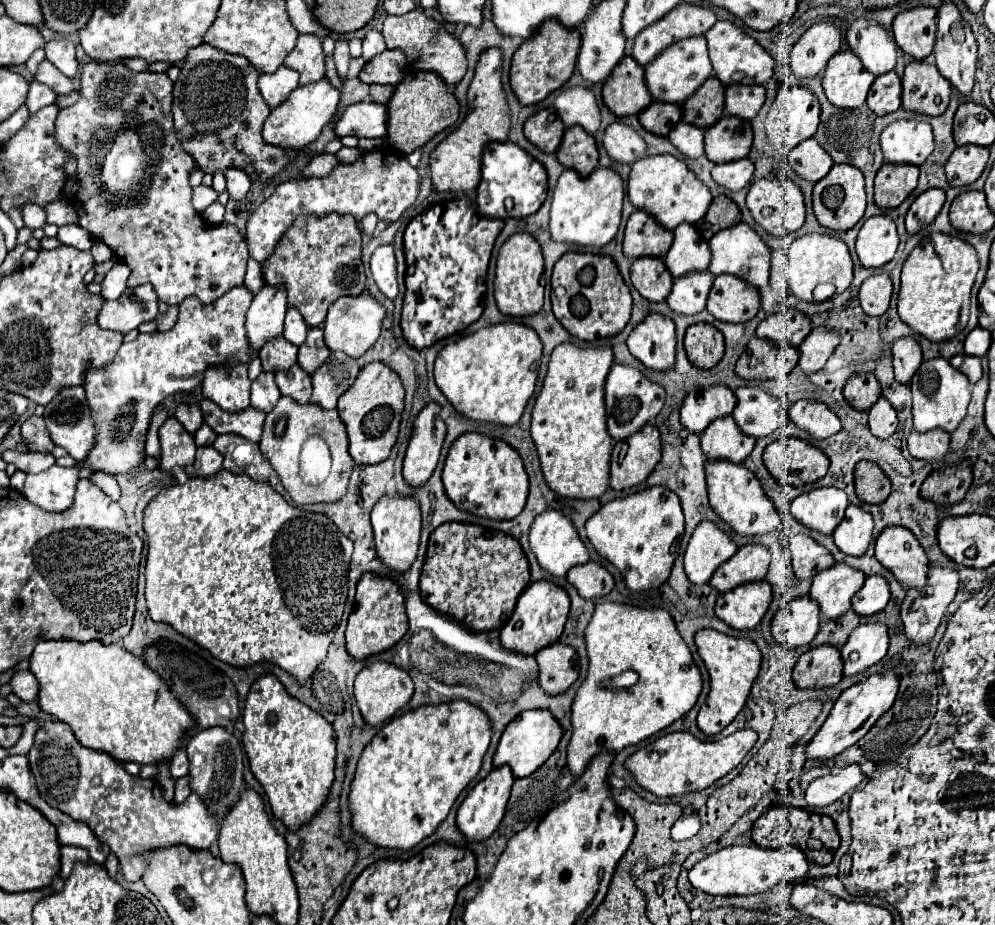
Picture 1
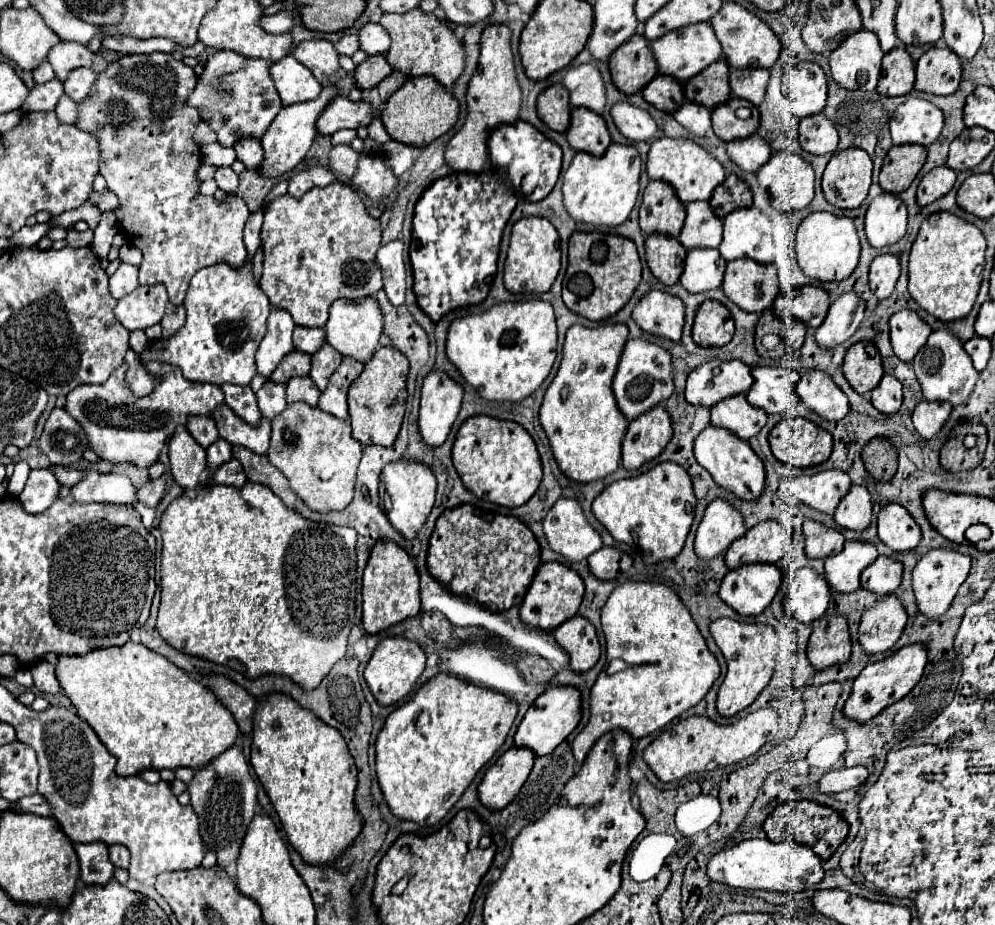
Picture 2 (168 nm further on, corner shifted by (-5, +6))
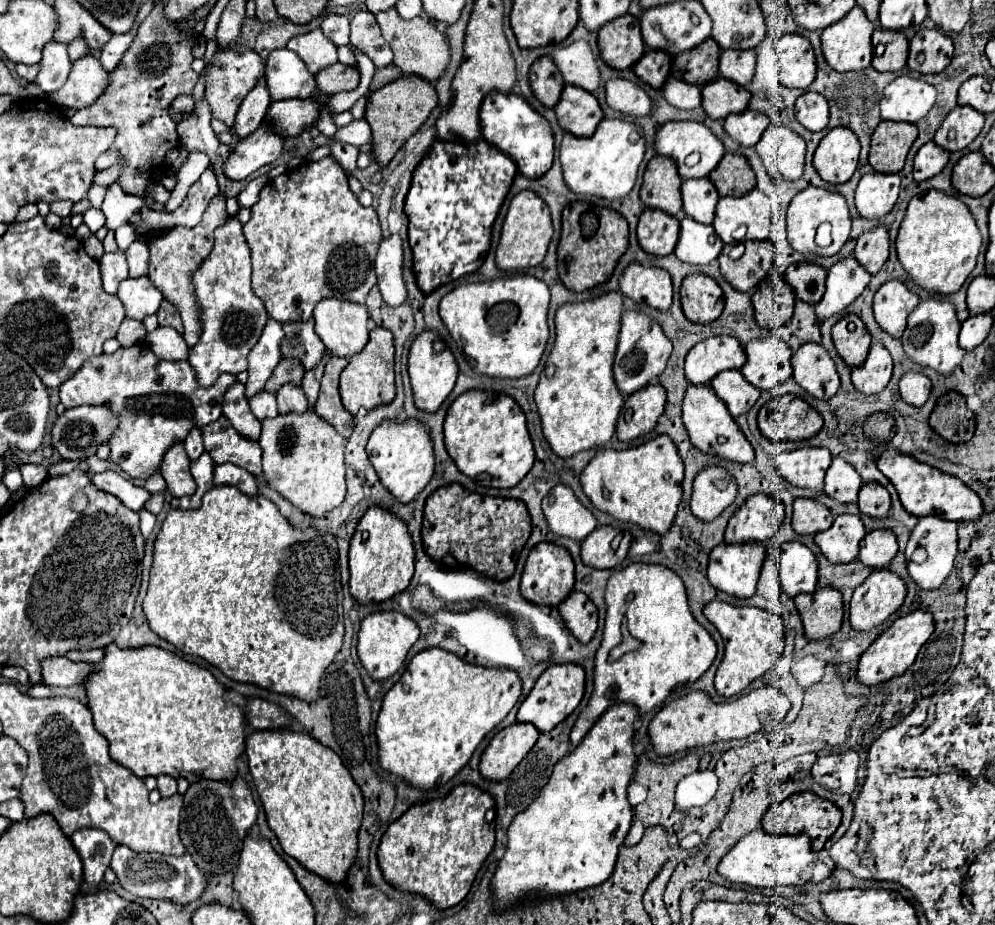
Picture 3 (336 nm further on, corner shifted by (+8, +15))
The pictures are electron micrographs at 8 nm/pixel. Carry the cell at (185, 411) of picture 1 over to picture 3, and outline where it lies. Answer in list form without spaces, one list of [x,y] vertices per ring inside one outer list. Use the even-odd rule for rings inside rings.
[[[194,427],[194,429],[188,431],[188,437],[184,439],[184,447],[186,447],[186,453],[188,453],[188,457],[192,461],[196,457],[200,457],[200,453],[204,451],[204,443],[202,443],[202,431],[198,427]]]

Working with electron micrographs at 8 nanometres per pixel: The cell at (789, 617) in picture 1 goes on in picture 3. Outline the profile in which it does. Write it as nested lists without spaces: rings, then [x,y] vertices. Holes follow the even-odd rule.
[[[802,543],[780,545],[780,581],[784,593],[794,599],[800,593],[812,593],[818,587],[818,565],[814,553]]]

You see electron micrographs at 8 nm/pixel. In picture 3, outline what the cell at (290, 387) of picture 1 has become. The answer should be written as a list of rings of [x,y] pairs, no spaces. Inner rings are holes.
[[[292,383],[292,385],[282,385],[276,391],[276,399],[278,399],[278,411],[280,413],[288,413],[288,411],[296,411],[296,413],[304,413],[308,409],[308,401],[306,395],[302,391],[300,385]]]

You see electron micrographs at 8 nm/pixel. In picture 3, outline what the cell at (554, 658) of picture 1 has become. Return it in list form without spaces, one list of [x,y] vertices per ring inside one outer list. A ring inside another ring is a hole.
[[[572,591],[568,595],[568,599],[558,605],[558,613],[560,613],[566,629],[580,643],[588,643],[592,639],[592,635],[598,627],[598,611],[592,605],[592,601],[588,601],[588,597],[584,597],[584,593]]]

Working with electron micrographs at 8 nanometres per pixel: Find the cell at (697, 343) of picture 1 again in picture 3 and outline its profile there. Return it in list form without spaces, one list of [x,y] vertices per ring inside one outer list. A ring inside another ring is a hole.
[[[702,273],[688,275],[680,289],[682,311],[686,319],[700,325],[712,323],[720,317],[722,313],[720,297],[722,297],[722,289],[716,285],[716,281],[712,281]]]

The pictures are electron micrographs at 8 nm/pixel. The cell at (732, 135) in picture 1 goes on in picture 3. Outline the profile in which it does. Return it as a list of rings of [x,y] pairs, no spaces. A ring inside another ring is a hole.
[[[714,79],[702,87],[702,109],[710,119],[726,119],[730,113],[748,109],[750,93],[732,81]]]

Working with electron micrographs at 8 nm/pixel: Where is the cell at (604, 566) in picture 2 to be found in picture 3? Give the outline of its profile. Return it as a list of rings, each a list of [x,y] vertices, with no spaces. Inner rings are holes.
[[[596,527],[592,535],[582,541],[582,561],[594,569],[612,569],[622,563],[622,557],[616,559],[616,551],[610,547],[612,539],[618,535],[614,527]]]

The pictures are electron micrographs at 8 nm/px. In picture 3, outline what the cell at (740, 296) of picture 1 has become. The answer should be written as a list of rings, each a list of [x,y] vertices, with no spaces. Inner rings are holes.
[[[744,241],[744,255],[740,259],[730,259],[728,253],[732,245],[724,245],[720,253],[720,273],[736,291],[756,289],[764,277],[774,267],[774,243],[772,241]]]

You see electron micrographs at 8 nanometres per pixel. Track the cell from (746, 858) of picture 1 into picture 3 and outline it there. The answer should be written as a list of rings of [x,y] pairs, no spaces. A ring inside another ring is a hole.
[[[752,831],[720,859],[718,873],[732,883],[750,887],[776,887],[820,883],[830,875],[830,869],[810,849],[810,841],[804,835],[768,835],[764,831]]]

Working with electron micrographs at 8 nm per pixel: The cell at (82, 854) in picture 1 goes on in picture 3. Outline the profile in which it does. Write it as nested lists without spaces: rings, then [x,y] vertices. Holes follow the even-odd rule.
[[[80,829],[72,833],[70,841],[74,843],[82,865],[84,865],[84,881],[90,885],[98,885],[102,881],[104,871],[110,865],[112,849],[116,843],[98,829]]]

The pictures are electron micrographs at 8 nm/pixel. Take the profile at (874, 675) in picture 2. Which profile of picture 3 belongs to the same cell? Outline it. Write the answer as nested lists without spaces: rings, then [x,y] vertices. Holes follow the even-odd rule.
[[[916,611],[910,615],[904,615],[900,619],[896,619],[858,659],[858,671],[856,671],[856,679],[858,683],[872,687],[878,683],[884,683],[892,677],[898,677],[902,673],[908,671],[908,667],[914,663],[920,647],[928,641],[928,637],[932,635],[934,629],[934,619],[930,613],[926,611]]]

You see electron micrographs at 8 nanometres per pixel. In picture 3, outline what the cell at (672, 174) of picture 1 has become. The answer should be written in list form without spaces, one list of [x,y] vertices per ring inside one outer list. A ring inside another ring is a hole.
[[[670,121],[670,123],[660,125],[658,131],[656,131],[656,135],[654,135],[654,149],[656,149],[656,155],[670,157],[670,159],[676,161],[678,173],[680,173],[682,179],[702,179],[702,177],[708,177],[708,173],[718,165],[718,161],[724,155],[722,141],[716,139],[706,125],[692,123],[692,121]],[[690,153],[698,153],[700,155],[700,161],[694,167],[688,167],[684,163],[684,159]]]

